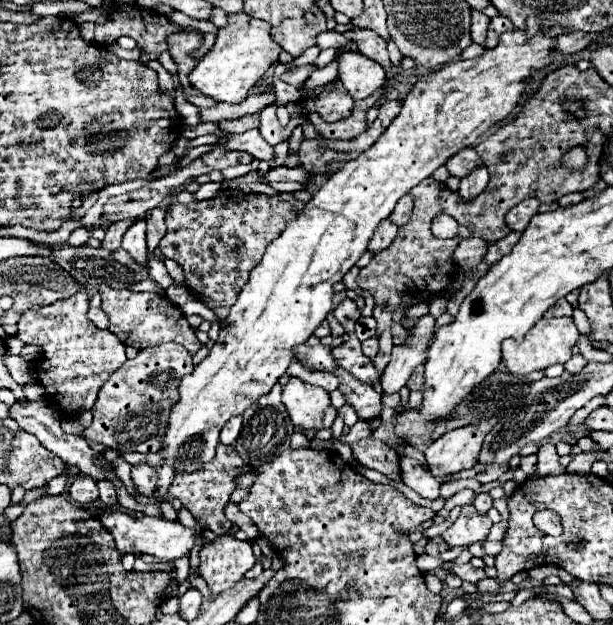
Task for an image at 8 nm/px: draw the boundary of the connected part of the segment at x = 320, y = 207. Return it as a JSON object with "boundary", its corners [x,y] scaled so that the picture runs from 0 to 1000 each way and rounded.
{"boundary":[[[868,26],[858,32],[855,48],[822,51],[812,74],[799,83],[770,96],[737,99],[715,115],[688,122],[675,134],[675,141],[656,163],[653,182],[607,230],[607,237],[591,243],[584,253],[561,259],[496,330],[489,346],[470,355],[463,371],[450,384],[444,384],[444,390],[437,390],[431,413],[408,435],[405,454],[398,454],[398,461],[392,464],[392,474],[375,493],[375,502],[359,512],[359,534],[356,544],[346,550],[339,570],[326,582],[320,582],[316,595],[300,602],[294,611],[290,643],[277,653],[274,685],[261,704],[261,726],[268,730],[268,742],[274,742],[284,755],[313,755],[316,749],[326,749],[326,742],[346,736],[362,682],[378,666],[395,662],[427,630],[440,627],[440,621],[454,611],[454,605],[476,579],[480,557],[496,550],[542,496],[545,454],[551,454],[561,438],[584,419],[591,403],[600,397],[613,362],[636,346],[646,323],[659,310],[666,310],[669,301],[698,285],[750,237],[773,234],[799,202],[806,202],[838,176],[858,141],[858,125],[868,122],[868,115],[884,112],[897,102],[900,70],[900,61],[881,54],[881,32]]]}

